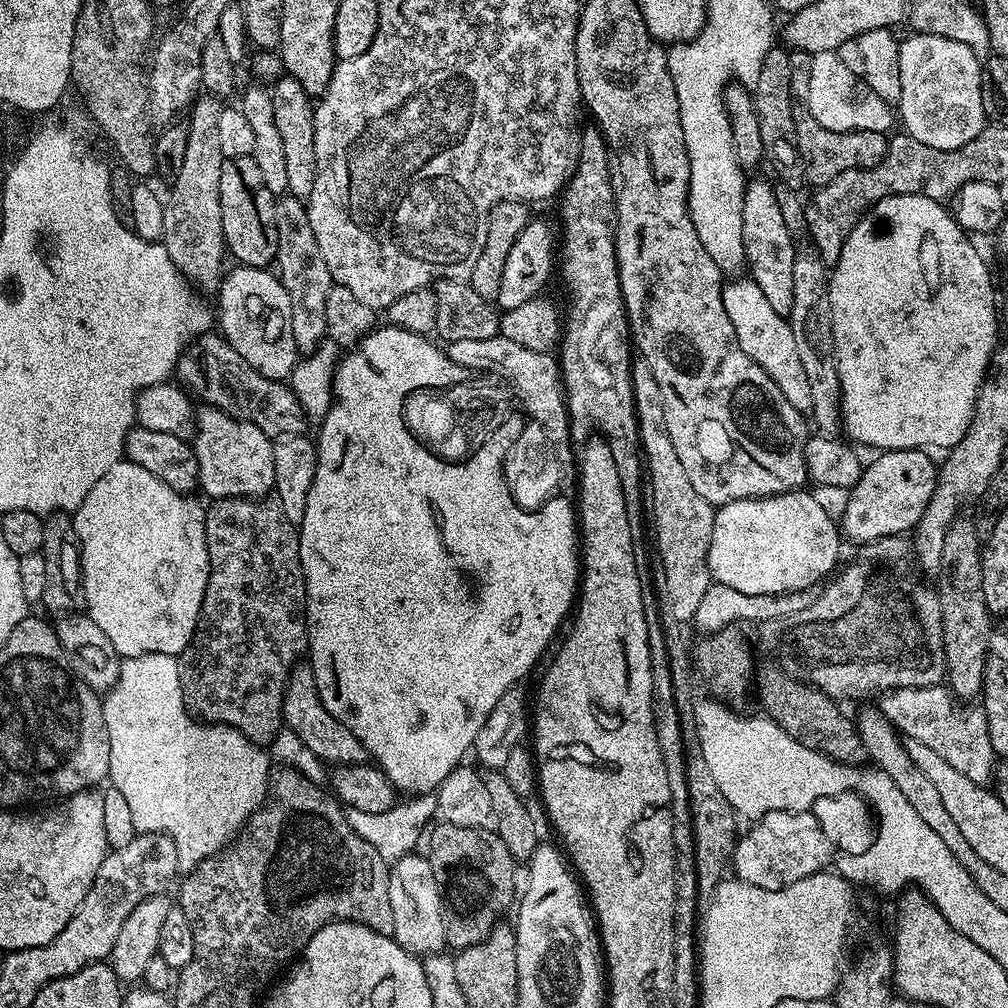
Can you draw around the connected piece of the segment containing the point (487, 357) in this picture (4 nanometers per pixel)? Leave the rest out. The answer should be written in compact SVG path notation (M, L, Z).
M499 334L490 339L454 342L447 345L446 351L449 359L460 368L498 374L507 380L511 384L511 393L523 397L523 403L532 408L532 416L544 424L544 432L548 432L548 440L552 440L552 452L558 452L565 458L571 455L571 420L568 417L567 401L563 397L559 361L551 353L528 350Z

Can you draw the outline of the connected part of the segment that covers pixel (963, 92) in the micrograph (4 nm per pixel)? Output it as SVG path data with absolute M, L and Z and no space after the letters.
M908 34L900 40L898 70L902 82L898 120L904 123L907 135L926 146L934 146L934 150L954 150L966 146L966 142L984 131L982 60L970 46L938 34Z

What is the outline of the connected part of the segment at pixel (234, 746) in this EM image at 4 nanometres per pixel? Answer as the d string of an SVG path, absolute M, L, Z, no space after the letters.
M146 652L139 656L129 656L121 663L118 678L114 682L114 686L107 690L104 704L106 730L110 734L108 780L126 798L137 833L171 836L176 847L177 865L180 865L183 860L192 860L193 869L197 868L209 856L215 856L223 852L229 841L239 833L241 827L248 823L249 816L264 803L270 787L270 771L268 772L268 756L260 749L263 747L259 743L249 740L236 728L229 728L226 724L205 724L190 715L182 698L182 686L178 674L179 665L180 662L177 657L154 654L153 652Z

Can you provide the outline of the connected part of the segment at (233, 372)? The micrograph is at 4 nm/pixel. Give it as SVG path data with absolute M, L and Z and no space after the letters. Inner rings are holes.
M215 331L205 332L203 336L199 337L198 342L184 349L184 355L176 363L174 376L185 389L191 390L193 393L195 393L194 391L200 392L204 388L204 396L208 399L205 401L209 405L220 408L223 412L233 416L239 416L241 420L248 420L252 424L256 424L258 430L265 432L269 438L299 436L305 431L305 413L291 387L283 380L271 380L258 374L258 370L254 370L254 366L247 364L242 358L242 354L238 354L238 350L234 350L234 346L230 346L223 335L217 334Z

